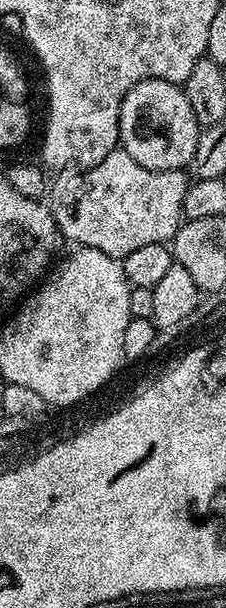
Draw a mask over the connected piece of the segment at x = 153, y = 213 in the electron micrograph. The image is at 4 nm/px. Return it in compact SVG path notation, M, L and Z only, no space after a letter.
M116 149L83 175L86 176L78 187L78 200L74 204L62 199L58 192L66 187L62 179L55 183L53 180L53 190L48 195L48 206L63 240L71 239L78 247L100 249L100 253L122 260L143 245L169 244L184 222L182 206L188 186L185 170L144 169L144 165L132 161L128 152Z

